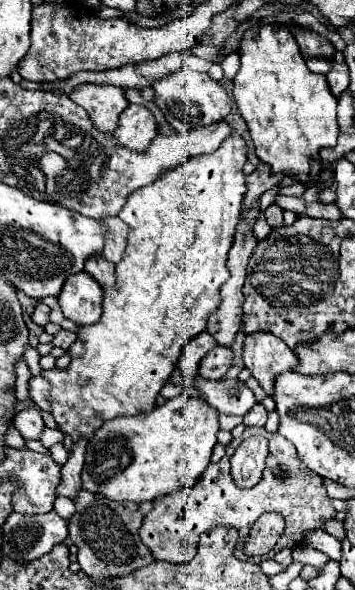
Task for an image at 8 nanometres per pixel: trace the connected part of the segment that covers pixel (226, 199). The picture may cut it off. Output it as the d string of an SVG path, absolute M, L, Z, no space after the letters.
M229 135L227 141L211 155L201 155L201 157L191 157L187 159L183 165L179 165L173 171L163 173L155 183L141 187L139 191L131 193L127 203L123 205L119 217L129 225L129 237L127 237L127 249L123 253L123 259L117 263L117 277L115 277L115 287L103 287L103 313L101 319L93 325L83 325L79 327L79 337L77 341L69 347L71 353L71 363L67 369L57 369L57 371L43 371L41 377L47 379L51 383L51 391L49 391L49 403L51 403L51 415L55 419L55 423L59 425L59 429L63 433L69 433L71 441L79 441L79 437L83 439L91 439L91 435L107 421L113 419L117 415L139 415L139 413L147 413L155 407L155 397L159 395L161 387L165 385L165 381L169 379L171 371L177 367L179 357L181 357L181 349L183 345L193 339L195 335L199 335L201 331L205 331L207 327L207 317L211 311L215 311L215 307L219 305L219 287L229 279L229 271L225 267L227 261L227 253L229 247L233 243L233 235L235 235L235 225L239 221L239 207L243 201L243 195L247 191L247 183L245 183L245 175L243 175L243 165L247 161L247 145L239 135Z

